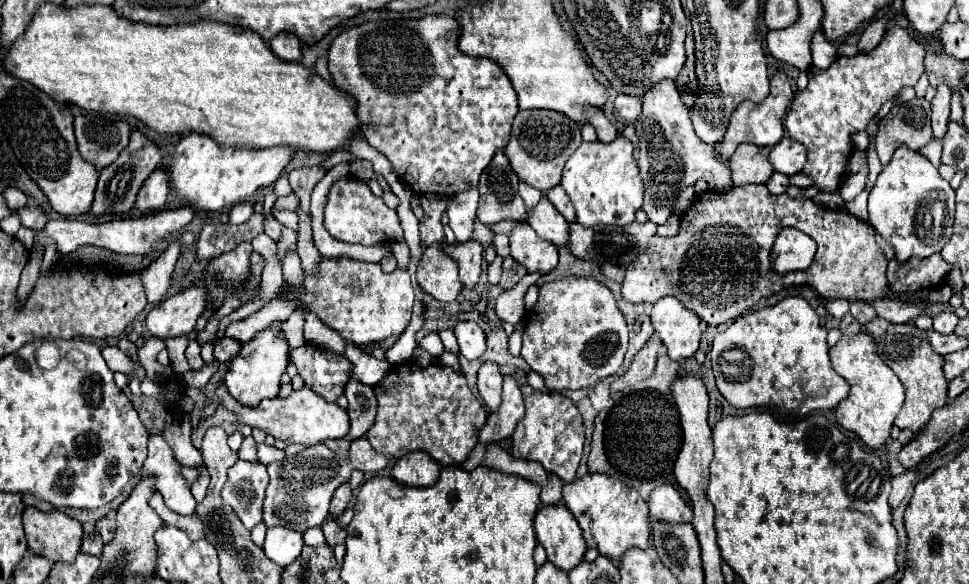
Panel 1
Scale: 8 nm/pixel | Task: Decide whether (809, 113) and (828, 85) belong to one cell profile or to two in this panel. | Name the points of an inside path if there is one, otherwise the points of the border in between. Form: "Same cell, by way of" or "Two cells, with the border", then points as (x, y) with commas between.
Same cell, by way of (820, 97)

